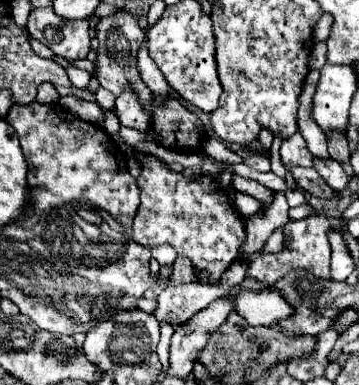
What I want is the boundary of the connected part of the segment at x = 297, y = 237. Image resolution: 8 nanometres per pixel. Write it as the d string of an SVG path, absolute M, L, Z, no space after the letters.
M309 216L309 218L297 220L297 222L287 222L283 226L283 232L285 232L285 236L291 236L291 244L277 254L265 254L265 252L251 254L249 256L251 266L249 266L247 274L253 274L253 278L265 282L267 286L273 286L281 276L285 276L285 272L297 270L297 268L305 268L319 278L329 278L329 258L331 258L331 246L327 240L329 226L331 226L329 220L321 218L321 216Z

